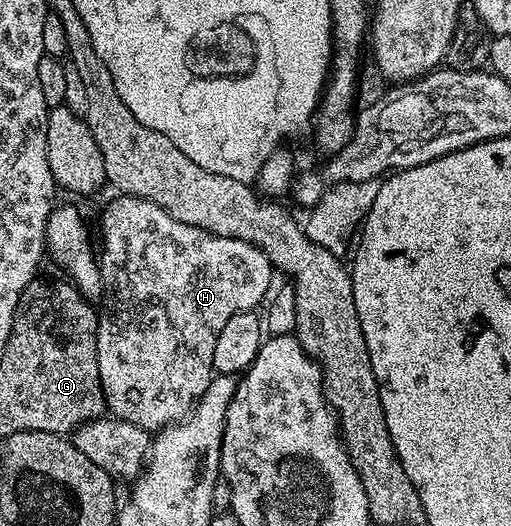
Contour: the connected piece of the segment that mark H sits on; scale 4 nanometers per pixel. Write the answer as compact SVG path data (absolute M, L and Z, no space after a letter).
M123 195L113 196L113 201L104 209L100 217L100 233L104 236L104 250L98 253L99 269L103 281L102 302L104 306L98 309L98 375L104 388L104 399L109 414L123 421L134 423L138 427L149 431L159 431L166 425L175 425L177 421L183 421L193 409L196 402L210 387L214 376L214 346L222 327L234 315L239 313L251 313L257 307L256 304L263 302L269 296L273 288L274 270L270 259L258 246L243 241L241 237L223 237L214 235L210 231L202 231L198 227L190 227L190 223L178 223L174 215L162 211L158 203L150 203L146 199L126 197Z

